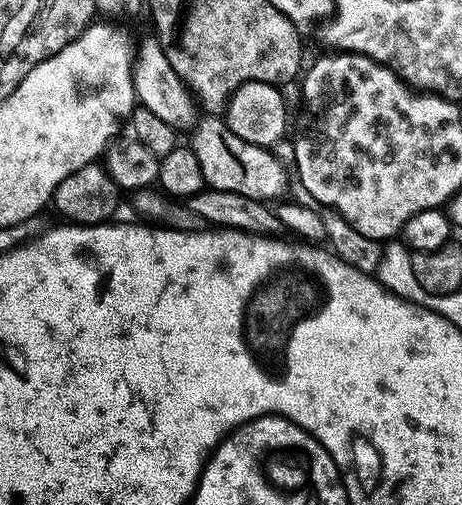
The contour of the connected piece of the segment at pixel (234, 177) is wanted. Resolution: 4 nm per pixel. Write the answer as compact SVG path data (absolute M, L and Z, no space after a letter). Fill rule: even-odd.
M204 116L191 136L189 148L197 155L197 163L201 163L206 188L233 191L264 203L275 203L283 197L281 195L287 189L287 173L282 163L271 154L274 152L261 145L245 143L245 139L233 135L222 116Z

